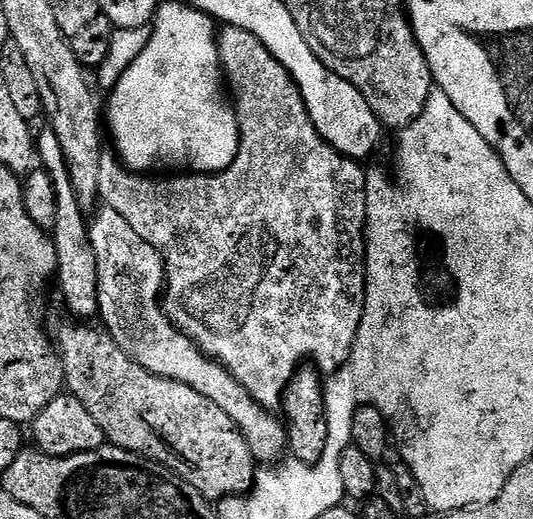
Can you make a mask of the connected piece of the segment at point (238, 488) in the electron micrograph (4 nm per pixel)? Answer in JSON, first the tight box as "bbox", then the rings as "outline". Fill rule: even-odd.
{"bbox":[54,323,258,502],"outline":[[[88,323],[72,324],[76,325],[64,325],[54,333],[54,344],[64,368],[64,383],[67,392],[76,397],[78,403],[90,411],[90,416],[98,423],[98,427],[102,427],[107,444],[165,465],[171,473],[207,497],[209,502],[218,502],[226,496],[251,493],[258,462],[252,457],[246,439],[230,415],[226,415],[218,403],[206,399],[206,395],[198,395],[198,391],[194,391],[194,387],[186,387],[186,383],[159,377],[134,364],[126,351],[122,351],[122,347],[118,347],[118,343],[114,343],[106,331],[91,329],[88,326],[91,324]]]}

